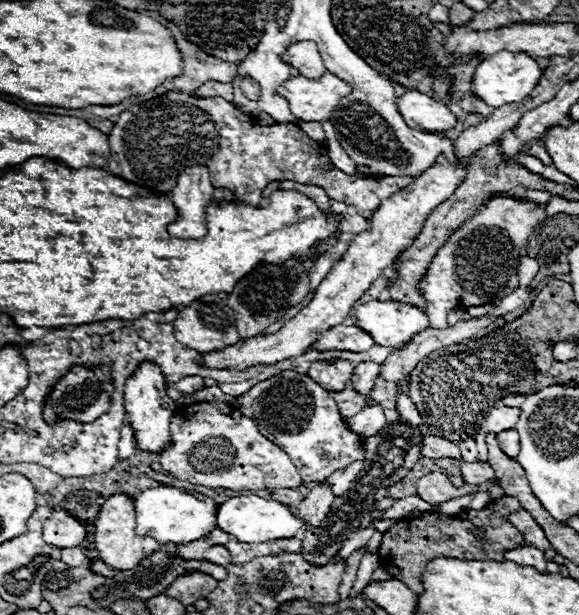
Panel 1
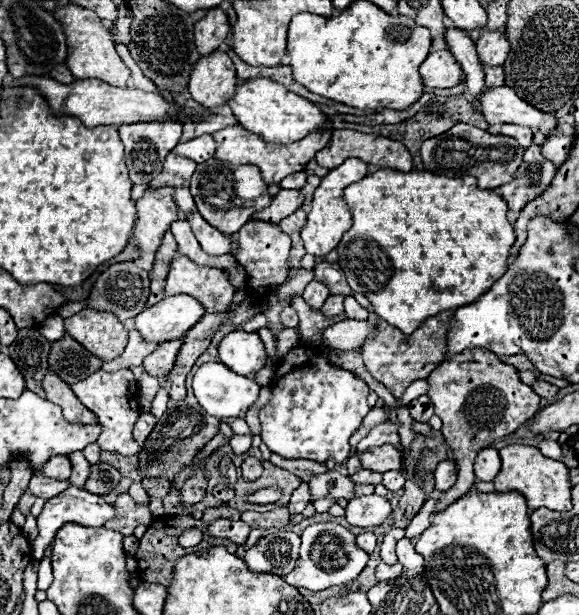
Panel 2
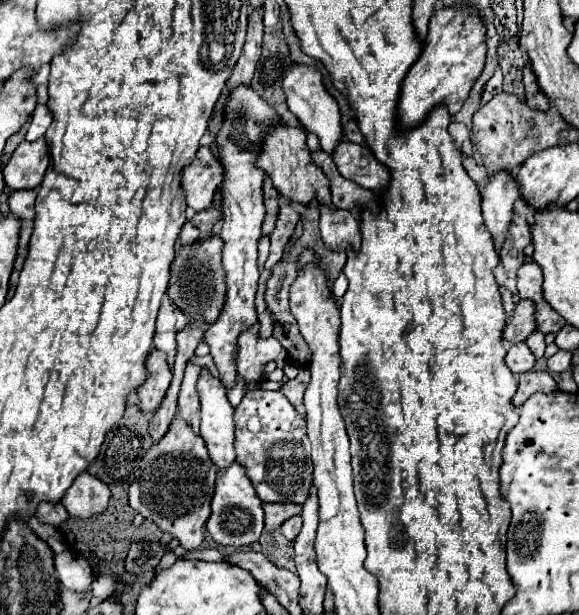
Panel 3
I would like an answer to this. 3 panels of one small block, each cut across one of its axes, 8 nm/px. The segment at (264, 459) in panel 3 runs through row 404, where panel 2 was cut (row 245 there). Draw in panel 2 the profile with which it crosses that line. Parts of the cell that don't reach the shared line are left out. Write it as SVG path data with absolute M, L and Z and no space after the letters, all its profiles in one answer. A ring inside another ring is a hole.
M248 220L236 236L238 236L238 250L234 256L246 272L250 298L254 302L264 302L290 278L292 268L288 264L288 258L292 250L292 240L280 230L280 226L272 226L268 222L254 222L254 220Z

